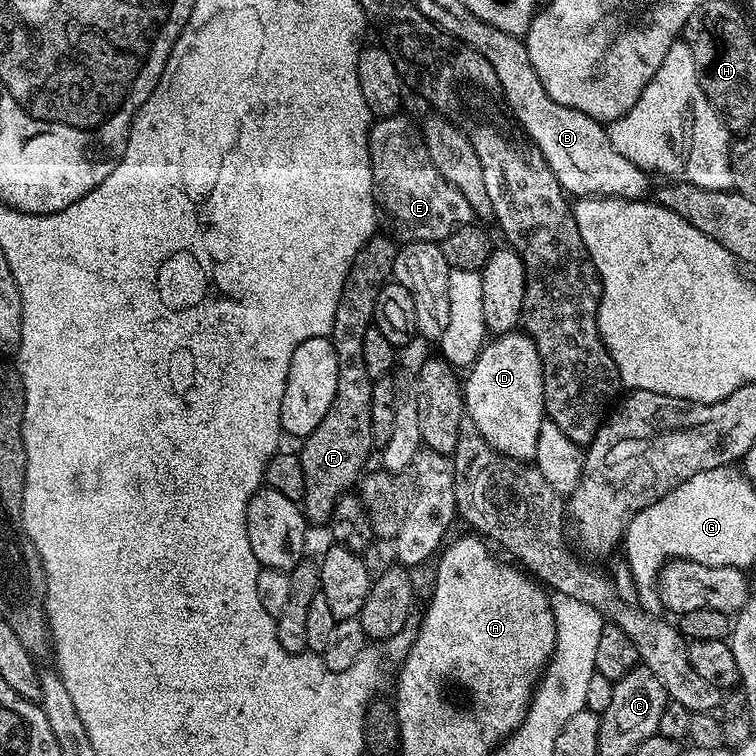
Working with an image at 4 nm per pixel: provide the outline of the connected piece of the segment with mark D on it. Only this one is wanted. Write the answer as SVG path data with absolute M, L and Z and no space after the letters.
M523 330L489 339L462 380L467 419L496 452L521 462L535 461L538 430L544 425L544 375L534 342Z

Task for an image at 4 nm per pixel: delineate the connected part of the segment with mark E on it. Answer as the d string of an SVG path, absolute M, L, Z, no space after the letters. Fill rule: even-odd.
M397 114L395 116L381 116L373 123L372 128L366 134L366 146L370 150L370 166L372 167L372 195L376 198L376 207L379 215L388 223L387 231L391 233L397 241L407 242L409 240L434 240L442 241L453 232L455 228L460 228L464 224L471 224L474 220L474 213L470 202L466 202L466 198L462 198L462 193L457 187L452 186L450 182L446 182L446 178L442 178L442 174L438 174L438 170L434 170L434 162L430 162L430 154L426 150L424 145L424 137L416 128L412 125L412 120L405 114Z

